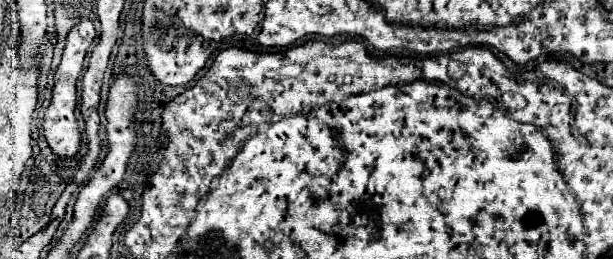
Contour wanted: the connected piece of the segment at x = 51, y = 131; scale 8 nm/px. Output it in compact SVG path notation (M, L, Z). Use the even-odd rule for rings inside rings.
M88 20L78 22L76 26L72 26L70 32L68 32L68 38L66 38L66 46L64 46L64 52L62 52L60 66L54 72L52 102L44 112L42 130L44 130L44 138L46 138L48 146L50 146L50 150L58 158L74 156L78 152L78 146L80 146L80 130L78 130L78 120L74 116L74 110L76 110L76 80L78 80L78 74L80 74L82 64L84 64L84 56L86 56L86 52L90 48L94 36L96 36L94 24L88 22Z

